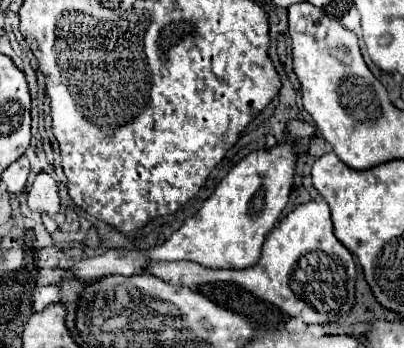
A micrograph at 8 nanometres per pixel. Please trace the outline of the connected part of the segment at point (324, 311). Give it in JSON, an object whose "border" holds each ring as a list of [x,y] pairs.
{"border":[[[312,199],[298,205],[288,213],[266,237],[260,261],[252,267],[230,271],[230,269],[208,269],[192,261],[174,263],[148,263],[148,273],[172,283],[172,285],[202,285],[214,281],[236,283],[258,299],[272,303],[290,317],[302,317],[304,323],[326,323],[348,313],[354,305],[354,281],[356,265],[352,253],[336,239],[330,221],[330,209],[324,199]]]}

